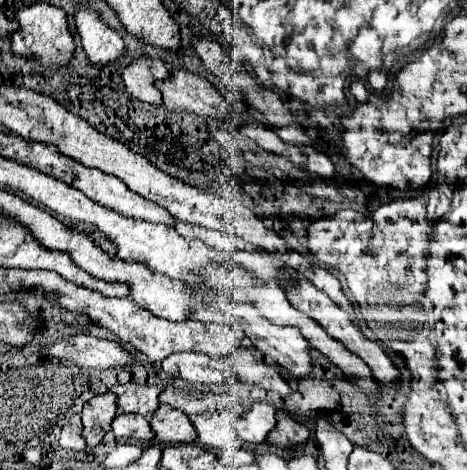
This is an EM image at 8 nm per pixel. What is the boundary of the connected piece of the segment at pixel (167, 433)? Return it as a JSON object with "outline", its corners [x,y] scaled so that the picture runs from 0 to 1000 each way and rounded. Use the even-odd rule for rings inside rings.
{"outline":[[[343,862],[330,874],[321,891],[321,909],[334,921],[338,943],[415,943],[420,938],[420,921],[407,891],[385,870],[373,870],[360,862]]]}

